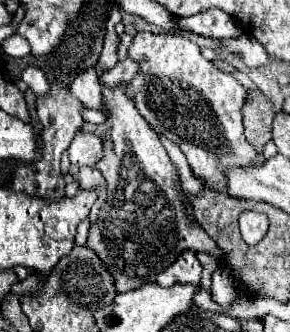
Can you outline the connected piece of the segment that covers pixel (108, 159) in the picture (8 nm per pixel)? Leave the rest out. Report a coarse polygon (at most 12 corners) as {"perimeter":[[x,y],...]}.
{"perimeter":[[102,85],[108,199],[86,245],[132,291],[186,249],[224,259],[128,97]]}

